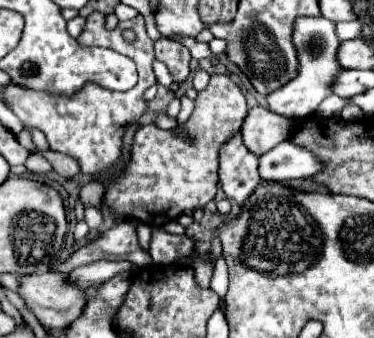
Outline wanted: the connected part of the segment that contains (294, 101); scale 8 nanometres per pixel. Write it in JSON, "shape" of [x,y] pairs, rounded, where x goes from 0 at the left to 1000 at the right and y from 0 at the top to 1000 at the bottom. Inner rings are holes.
{"shape":[[[799,53],[789,71],[783,124],[799,160],[799,189],[805,189],[799,225],[767,243],[762,254],[746,254],[741,266],[730,266],[709,296],[725,331],[762,343],[773,355],[799,355],[848,325],[848,314],[885,278],[880,254],[890,231],[912,213],[896,178],[896,160],[906,142],[906,118],[896,107],[896,65],[869,59],[869,53]]]}

